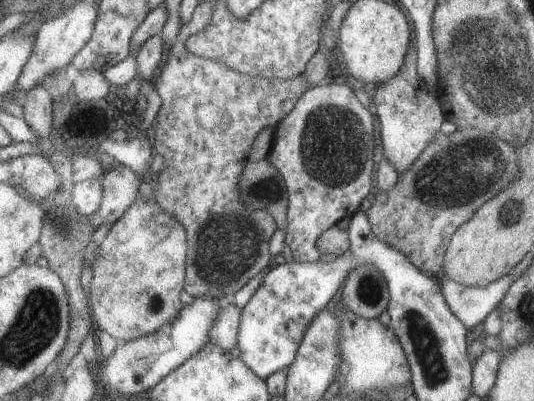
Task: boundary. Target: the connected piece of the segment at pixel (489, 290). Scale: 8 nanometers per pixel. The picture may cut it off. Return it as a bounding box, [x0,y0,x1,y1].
[438,275,511,334]

